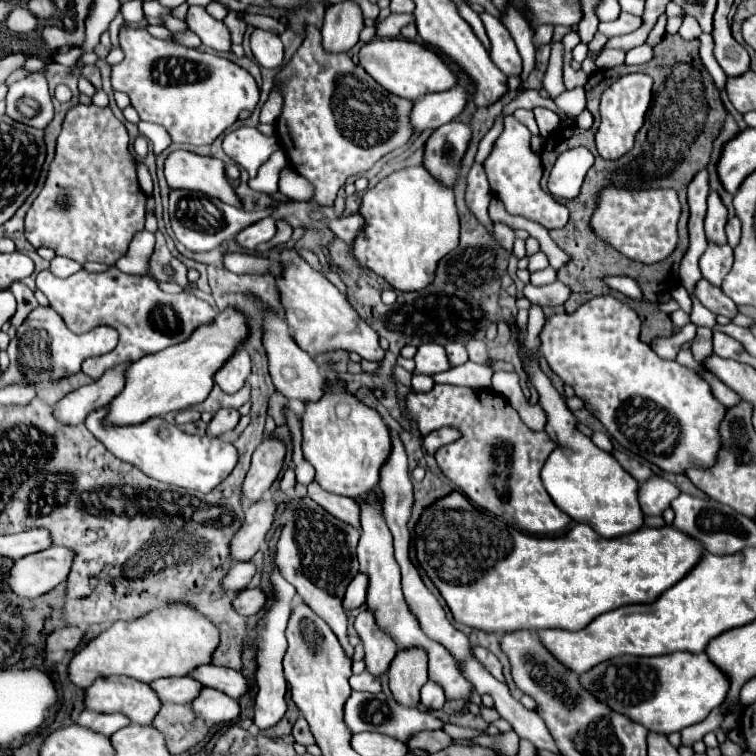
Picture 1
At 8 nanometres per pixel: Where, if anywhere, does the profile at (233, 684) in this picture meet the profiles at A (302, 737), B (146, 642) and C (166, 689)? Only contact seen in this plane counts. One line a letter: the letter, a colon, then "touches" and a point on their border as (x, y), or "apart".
A: apart
B: touches (197, 666)
C: touches (195, 680)

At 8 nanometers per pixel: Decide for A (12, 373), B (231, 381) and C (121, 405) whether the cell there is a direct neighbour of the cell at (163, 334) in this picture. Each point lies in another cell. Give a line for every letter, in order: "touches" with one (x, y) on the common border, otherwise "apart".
A: touches (87, 332)
B: apart
C: touches (178, 343)

